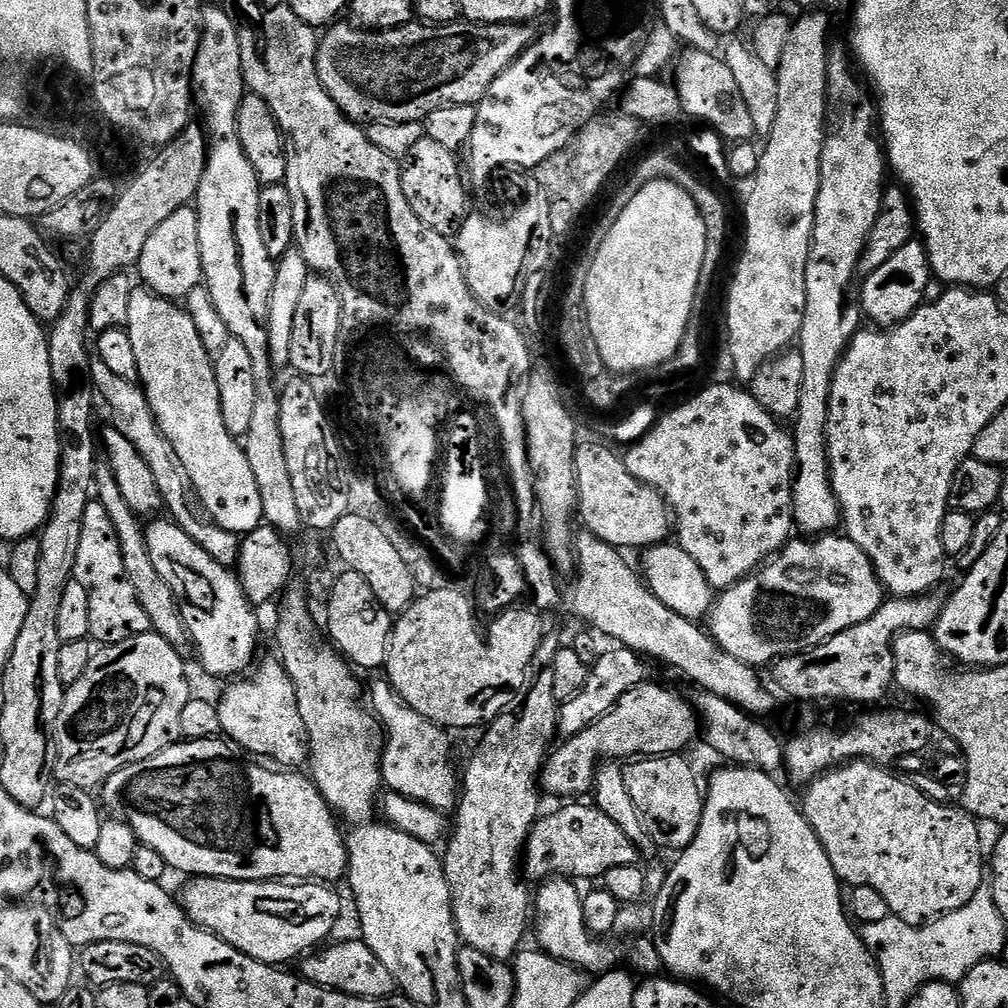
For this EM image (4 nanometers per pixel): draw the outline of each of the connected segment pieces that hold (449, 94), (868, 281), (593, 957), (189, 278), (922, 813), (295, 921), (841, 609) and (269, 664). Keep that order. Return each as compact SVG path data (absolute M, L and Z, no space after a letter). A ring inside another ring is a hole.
M336 22L319 37L316 45L318 78L344 111L349 120L361 126L390 122L423 121L442 106L477 105L488 93L494 78L516 61L529 44L533 43L528 24L478 24L457 22L437 26L423 22L404 24L400 28L386 28L382 32L365 30L355 23Z
M912 239L902 246L902 250L897 250L889 260L878 270L874 270L870 275L863 277L861 287L858 292L858 299L865 317L873 320L873 325L887 330L901 324L906 318L910 318L925 303L928 292L928 279L933 279L934 273L932 263L928 261L928 252L924 249L923 243L919 239Z
M553 878L543 881L540 888L534 892L534 932L536 928L536 940L539 951L553 956L556 960L563 960L564 963L579 968L585 973L603 974L613 971L616 964L616 948L604 938L597 938L589 932L584 925L582 914L582 892L579 892L573 881L563 878Z
M195 207L179 208L150 238L146 238L146 246L142 249L138 271L143 287L149 292L163 296L165 300L173 302L183 301L190 294L190 290L201 287L204 279L202 254L198 242L198 218Z
M857 759L855 762L833 767L807 785L804 793L808 793L804 796L804 804L802 800L802 811L814 830L814 834L818 834L818 838L830 858L830 866L834 866L836 877L840 881L852 888L870 886L874 890L878 890L878 894L882 894L882 898L886 898L886 906L891 915L896 916L902 922L906 922L911 928L920 928L940 916L950 914L954 910L962 910L962 906L966 906L966 902L970 902L970 898L974 898L974 894L978 894L980 885L985 883L986 880L986 848L984 852L983 846L980 845L981 825L976 817L968 815L963 807L951 808L951 803L940 803L932 800L920 786L916 784L914 786L910 781L903 780L902 777L895 776L894 773L896 772L889 770L887 767L880 767L864 759Z
M205 876L189 879L187 883L184 896L182 895L184 913L198 927L214 933L230 946L234 946L234 950L242 950L242 954L263 964L284 966L287 965L287 960L295 961L311 953L313 949L327 941L324 939L335 930L336 923L340 920L340 896L336 892L331 892L328 889L331 887L324 882L223 880L217 876Z
M817 535L813 544L808 538L793 538L771 560L751 572L747 580L740 580L733 588L723 589L715 597L710 613L710 635L718 647L747 664L771 666L783 656L805 652L807 648L826 642L834 634L870 619L884 604L884 585L876 577L867 554L852 540L836 535Z
M279 659L262 660L255 665L251 675L244 678L249 680L241 679L239 682L229 683L232 685L225 690L224 697L218 700L223 735L233 745L241 744L246 751L273 760L268 761L273 765L303 765L307 761L310 749L308 731L298 710L296 687Z

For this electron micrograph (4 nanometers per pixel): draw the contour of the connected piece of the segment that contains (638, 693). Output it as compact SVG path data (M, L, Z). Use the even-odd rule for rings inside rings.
M652 683L639 684L634 690L622 694L616 707L610 709L598 722L594 722L590 730L582 730L582 734L567 737L563 741L564 745L545 759L542 788L547 795L549 792L552 796L580 798L583 792L584 795L591 793L592 781L596 779L596 770L603 752L609 752L612 755L609 757L620 762L629 758L670 756L683 753L683 748L695 736L697 739L698 716L693 705L689 701L687 704L678 693Z

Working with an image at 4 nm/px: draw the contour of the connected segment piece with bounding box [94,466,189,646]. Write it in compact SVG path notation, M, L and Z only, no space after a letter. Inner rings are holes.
M106 466L97 467L94 492L100 504L106 508L110 522L114 522L114 534L118 534L118 542L122 550L122 566L126 566L126 578L130 582L130 586L134 586L134 594L138 598L142 610L146 610L146 618L150 618L152 631L157 632L162 638L166 638L166 642L177 646L187 645L189 643L188 631L184 629L176 598L172 595L170 586L166 586L166 582L162 582L162 574L158 574L158 570L154 570L154 562L150 562L150 550L144 537L145 525L142 523L141 517L137 516L134 510L130 510L126 498L122 498L122 490L118 490L118 482Z

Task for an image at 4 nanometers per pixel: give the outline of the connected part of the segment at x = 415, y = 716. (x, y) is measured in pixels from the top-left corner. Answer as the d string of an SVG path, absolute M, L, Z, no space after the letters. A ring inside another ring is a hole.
M380 678L372 688L370 708L382 729L384 745L380 775L383 787L389 792L397 792L437 808L439 812L455 809L458 803L458 772L452 769L452 760L448 757L449 733L409 708L384 678Z

